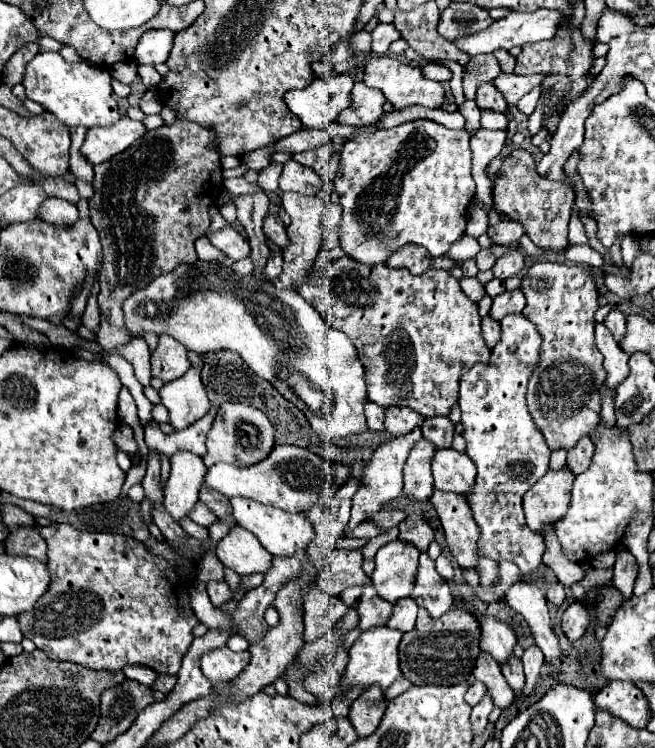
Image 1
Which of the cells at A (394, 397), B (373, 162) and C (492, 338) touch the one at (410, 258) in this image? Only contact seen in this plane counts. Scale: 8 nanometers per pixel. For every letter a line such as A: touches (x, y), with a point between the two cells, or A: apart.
A: touches (412, 272)
B: touches (418, 245)
C: apart

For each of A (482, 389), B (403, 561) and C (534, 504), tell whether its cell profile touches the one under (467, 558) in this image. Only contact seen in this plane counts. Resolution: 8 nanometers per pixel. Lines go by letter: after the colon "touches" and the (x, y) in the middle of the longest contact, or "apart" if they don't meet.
A: touches (476, 525)
B: apart
C: apart

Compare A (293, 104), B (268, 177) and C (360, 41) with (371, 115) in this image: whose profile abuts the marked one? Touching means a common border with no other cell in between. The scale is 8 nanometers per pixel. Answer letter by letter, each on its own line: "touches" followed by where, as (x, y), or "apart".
A: touches (349, 105)
B: apart
C: apart

